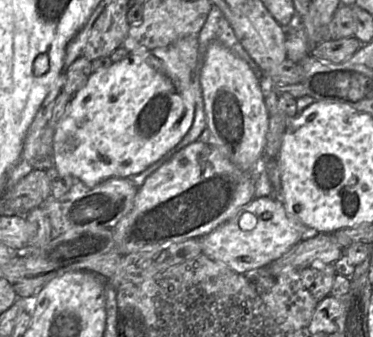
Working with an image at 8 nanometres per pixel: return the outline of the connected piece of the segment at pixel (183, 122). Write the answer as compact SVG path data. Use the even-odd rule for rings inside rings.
M171 44L148 51L128 53L125 58L112 63L110 67L96 73L91 73L82 88L71 97L65 109L65 116L55 127L53 135L53 166L60 174L72 176L89 187L96 186L108 178L127 179L144 171L179 143L192 125L194 111L193 77L191 78L190 67L182 60L176 46Z

